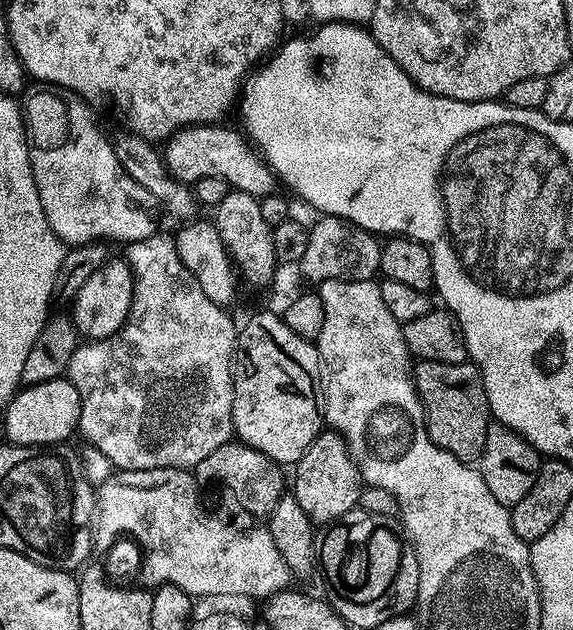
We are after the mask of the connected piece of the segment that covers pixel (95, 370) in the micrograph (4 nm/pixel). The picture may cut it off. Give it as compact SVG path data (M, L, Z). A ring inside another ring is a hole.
M170 234L145 235L142 241L127 244L126 262L132 269L132 304L128 310L128 322L116 330L115 335L105 339L93 339L79 344L70 357L70 365L66 378L78 389L80 398L80 426L79 434L85 435L86 443L97 447L109 458L111 466L120 471L149 471L163 467L182 467L195 469L198 461L210 457L218 445L226 445L233 438L232 430L232 369L236 354L236 336L238 323L224 312L225 308L216 303L202 289L186 264L179 257L175 238Z

